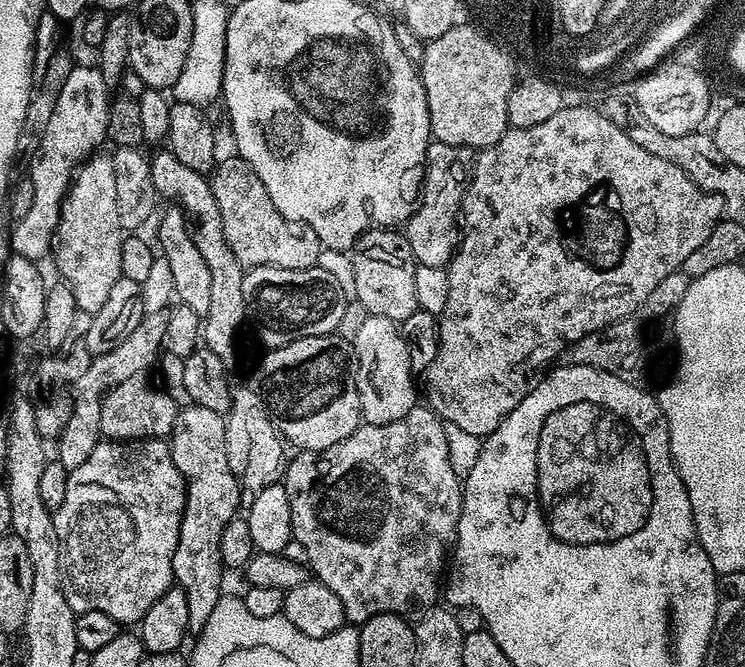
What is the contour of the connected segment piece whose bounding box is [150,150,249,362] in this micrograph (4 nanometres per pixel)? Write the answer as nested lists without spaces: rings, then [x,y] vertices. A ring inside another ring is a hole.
[[[167,150],[151,153],[150,174],[154,178],[157,197],[164,199],[165,196],[168,202],[184,211],[190,238],[194,246],[198,246],[202,259],[210,270],[210,310],[202,317],[203,347],[218,354],[225,362],[231,362],[236,356],[236,339],[244,324],[246,328],[249,323],[246,297],[242,294],[246,270],[242,262],[238,262],[234,250],[230,250],[226,236],[222,234],[221,211],[218,210],[218,201],[214,198],[209,177],[198,170],[190,170],[190,166],[178,162],[178,158],[174,158],[174,154]]]

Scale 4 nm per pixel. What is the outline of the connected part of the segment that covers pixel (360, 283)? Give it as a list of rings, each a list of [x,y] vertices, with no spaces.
[[[369,228],[356,239],[350,255],[354,266],[354,298],[366,306],[370,316],[399,322],[416,312],[418,297],[414,287],[414,270],[417,262],[403,231]]]

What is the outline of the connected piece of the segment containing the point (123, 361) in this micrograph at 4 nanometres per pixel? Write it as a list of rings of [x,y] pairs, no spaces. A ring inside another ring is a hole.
[[[149,312],[138,322],[137,328],[129,336],[118,342],[114,350],[110,350],[101,356],[93,356],[86,369],[86,374],[71,384],[73,409],[70,411],[70,418],[67,419],[65,428],[61,430],[58,439],[55,441],[55,459],[59,461],[69,473],[90,454],[94,454],[94,446],[98,446],[102,439],[100,427],[102,426],[102,402],[104,396],[114,386],[126,382],[126,378],[143,376],[149,370],[148,367],[155,365],[162,355],[164,339],[166,338],[166,322],[168,312]]]

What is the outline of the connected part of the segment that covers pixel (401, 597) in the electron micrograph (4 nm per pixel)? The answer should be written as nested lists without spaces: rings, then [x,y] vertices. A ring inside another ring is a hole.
[[[417,406],[398,422],[389,424],[366,424],[352,431],[342,442],[334,442],[334,446],[326,446],[321,452],[295,453],[296,457],[287,461],[283,470],[282,483],[286,490],[286,498],[290,498],[290,518],[292,519],[292,538],[302,542],[308,559],[307,567],[311,575],[325,584],[334,594],[338,594],[338,602],[342,602],[345,621],[349,625],[364,624],[374,614],[394,614],[405,618],[415,617],[421,612],[427,612],[437,603],[442,592],[442,577],[446,572],[446,561],[453,551],[456,542],[456,531],[460,521],[464,489],[462,477],[454,474],[454,466],[450,466],[450,450],[446,447],[445,423],[427,406]]]

